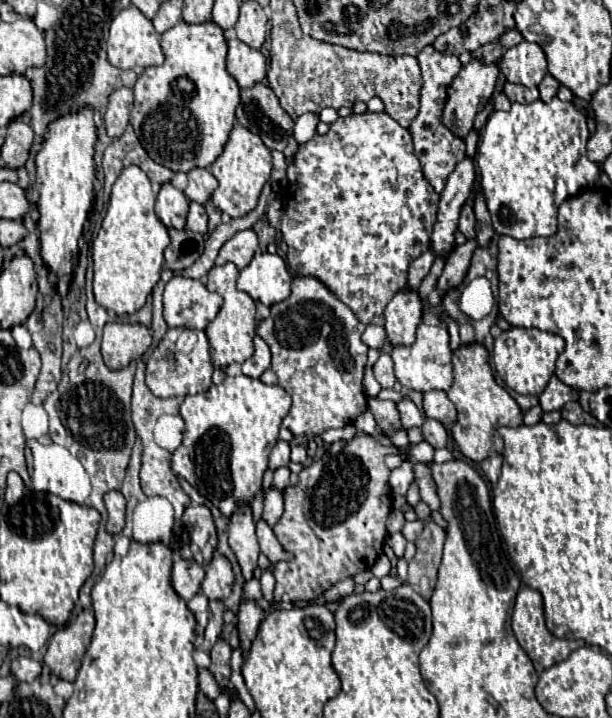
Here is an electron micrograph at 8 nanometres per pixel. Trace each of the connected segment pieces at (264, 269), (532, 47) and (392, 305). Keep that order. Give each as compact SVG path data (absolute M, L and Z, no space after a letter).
M256 252L252 262L240 270L238 288L264 306L278 304L290 296L292 276L286 262L278 254Z
M524 40L504 52L498 68L508 82L536 88L546 74L546 54L540 44Z
M400 290L386 306L384 330L394 346L412 346L416 328L422 322L422 302L416 292Z

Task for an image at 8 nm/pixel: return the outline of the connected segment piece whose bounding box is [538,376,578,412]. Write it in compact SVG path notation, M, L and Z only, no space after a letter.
M552 376L544 392L538 396L538 400L544 412L552 412L552 410L560 410L570 400L578 400L578 392L566 386L564 382L560 382L556 376Z

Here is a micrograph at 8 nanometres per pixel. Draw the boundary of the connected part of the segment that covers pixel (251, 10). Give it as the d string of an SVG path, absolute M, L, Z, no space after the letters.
M242 2L240 18L234 26L238 38L254 50L260 50L266 40L266 24L268 16L264 14L258 2Z

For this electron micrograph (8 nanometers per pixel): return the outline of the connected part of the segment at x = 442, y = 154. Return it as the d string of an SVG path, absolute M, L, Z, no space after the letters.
M426 46L420 54L418 54L418 60L420 60L420 68L422 68L422 92L420 92L420 112L418 116L412 120L410 124L410 134L412 134L412 140L414 140L414 150L416 150L416 156L422 164L422 170L424 170L424 176L426 180L434 186L434 190L440 194L446 186L446 178L448 174L456 168L458 162L462 162L466 158L466 152L464 152L464 140L456 138L442 122L440 122L440 114L442 114L442 108L444 108L444 102L446 102L446 90L452 82L452 78L460 72L462 68L462 62L458 60L458 56L452 56L452 54L440 54L438 50L434 50L434 46Z

